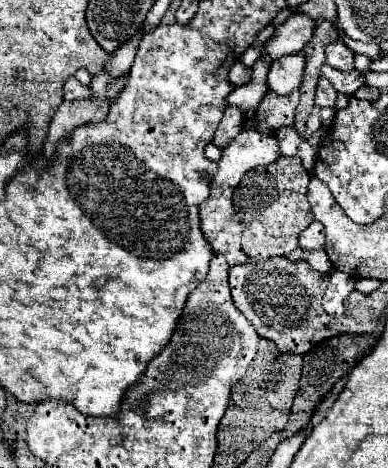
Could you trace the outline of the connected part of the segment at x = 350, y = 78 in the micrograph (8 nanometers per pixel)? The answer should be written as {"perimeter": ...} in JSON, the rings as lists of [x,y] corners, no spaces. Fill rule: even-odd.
{"perimeter":[[[323,65],[321,67],[321,75],[327,77],[335,91],[337,93],[345,93],[345,95],[353,95],[359,87],[365,85],[365,75],[359,73],[357,69],[351,69],[351,71],[339,71],[339,69],[333,69],[331,65]]]}

